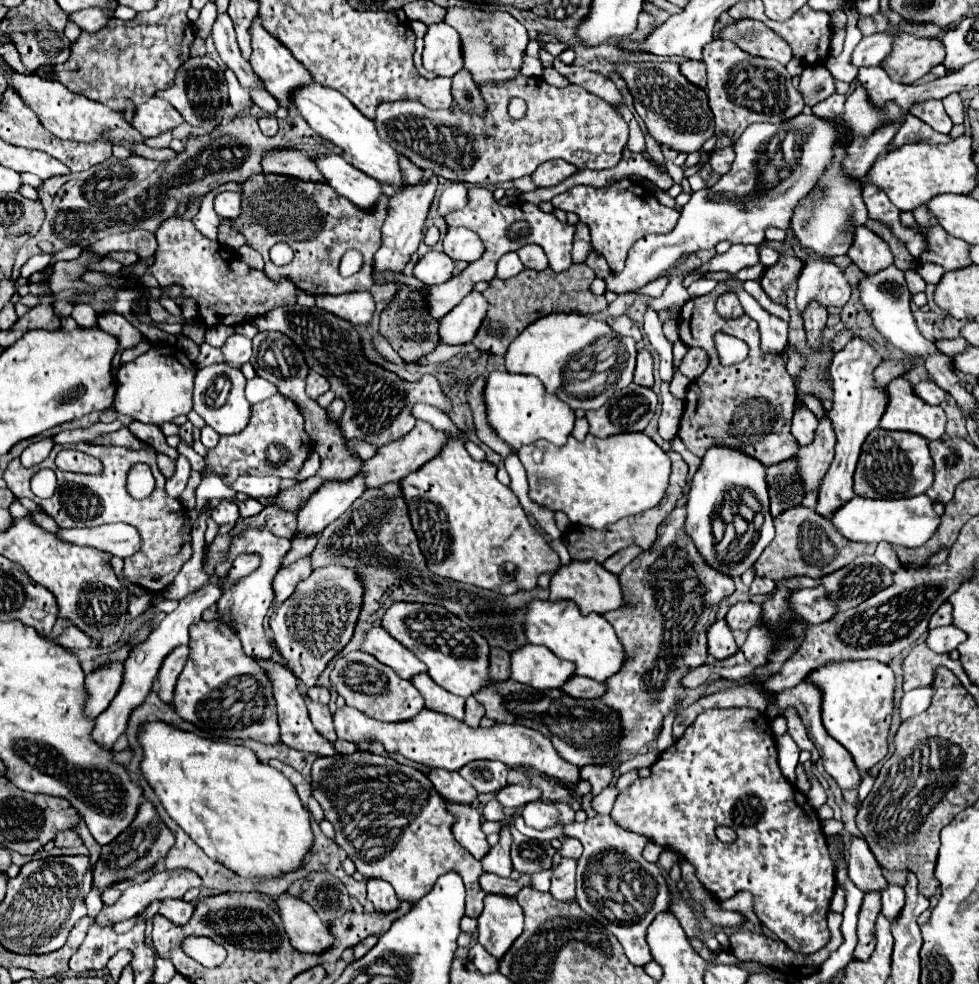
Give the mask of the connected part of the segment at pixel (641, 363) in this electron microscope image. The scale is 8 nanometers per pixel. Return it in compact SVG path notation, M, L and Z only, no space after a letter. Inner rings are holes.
M644 348L638 352L638 364L636 364L636 372L634 372L634 382L652 388L654 384L654 376L652 376L652 356L650 352Z

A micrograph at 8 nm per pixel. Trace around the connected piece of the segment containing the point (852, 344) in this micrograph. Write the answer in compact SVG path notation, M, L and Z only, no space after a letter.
M850 340L844 350L840 350L832 364L830 364L830 376L832 376L832 388L834 388L834 406L828 412L828 416L834 420L834 432L836 432L836 454L834 460L820 484L820 492L818 492L818 506L816 512L822 514L824 518L830 516L830 512L834 512L834 508L838 508L838 504L850 500L854 496L852 490L852 474L856 470L856 462L860 456L860 448L862 442L866 440L866 436L878 426L884 406L886 406L886 394L884 388L876 388L872 372L874 368L882 362L882 356L878 356L866 342L862 340Z

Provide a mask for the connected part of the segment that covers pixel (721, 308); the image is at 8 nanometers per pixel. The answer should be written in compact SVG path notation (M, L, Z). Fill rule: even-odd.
M727 293L716 300L716 312L722 318L732 320L740 317L744 311L734 293Z

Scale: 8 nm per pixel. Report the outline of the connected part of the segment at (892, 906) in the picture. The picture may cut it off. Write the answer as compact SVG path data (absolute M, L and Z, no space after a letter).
M888 884L886 888L880 890L882 894L882 912L886 914L888 920L894 920L894 916L898 916L898 908L902 908L902 888L896 884Z

